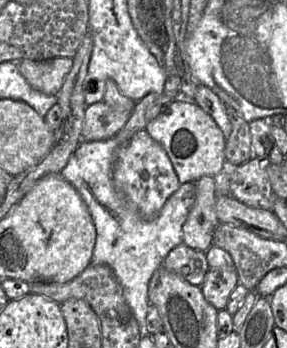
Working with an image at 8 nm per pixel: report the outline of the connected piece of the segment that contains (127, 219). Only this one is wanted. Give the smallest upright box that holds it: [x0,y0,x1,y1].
[60,136,196,328]

